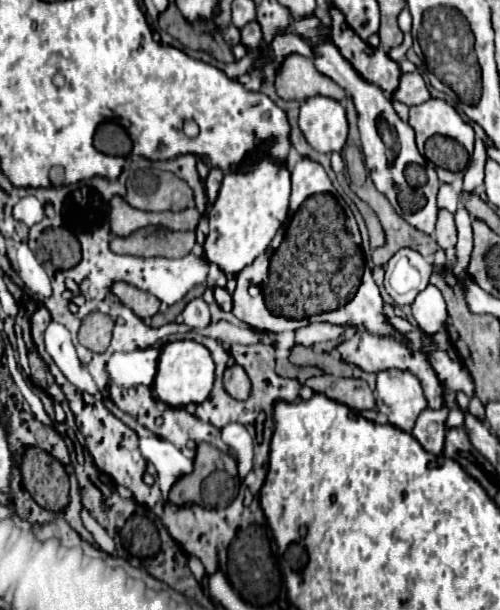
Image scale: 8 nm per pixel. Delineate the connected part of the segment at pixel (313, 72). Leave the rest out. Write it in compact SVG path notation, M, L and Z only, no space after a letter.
M289 54L275 78L275 90L283 100L303 102L309 96L327 96L343 102L345 90L337 86L329 76L321 74L311 58Z

